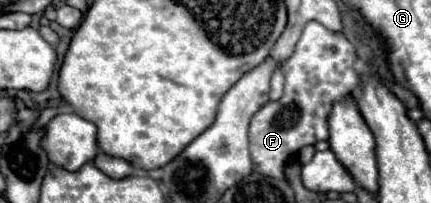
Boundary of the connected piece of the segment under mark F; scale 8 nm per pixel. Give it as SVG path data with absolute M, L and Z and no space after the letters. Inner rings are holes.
M311 21L303 29L295 53L285 61L285 65L281 65L285 75L283 97L263 105L251 119L249 151L255 173L285 181L285 167L299 149L327 141L327 117L333 105L337 101L345 101L359 85L359 75L355 73L353 63L355 49L343 33L329 33L329 29L317 21Z

